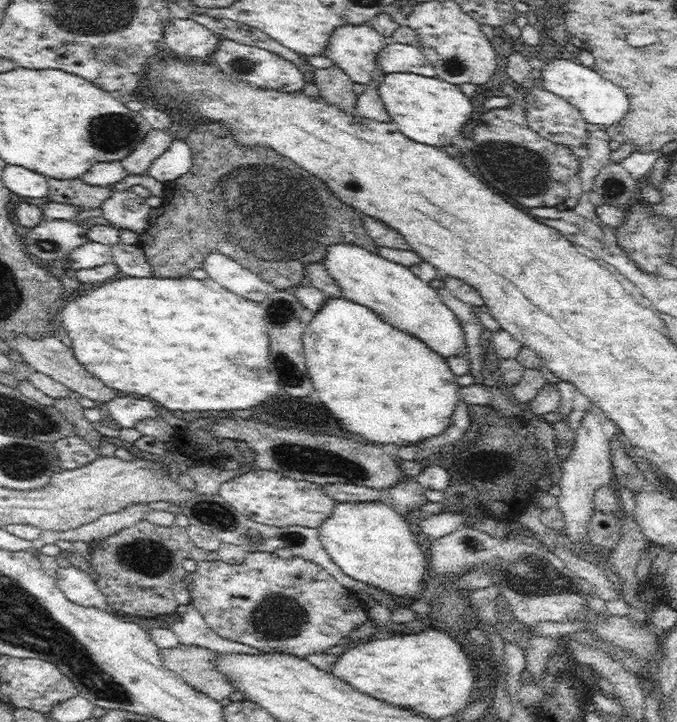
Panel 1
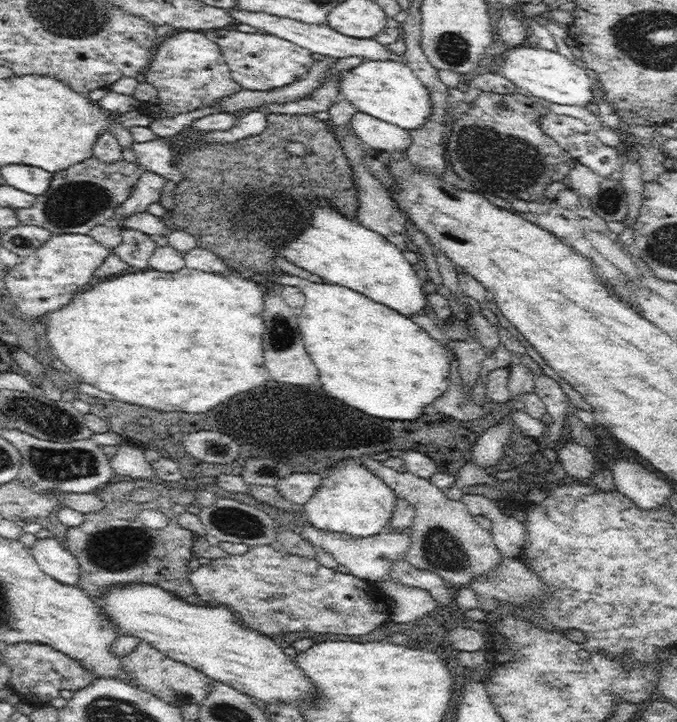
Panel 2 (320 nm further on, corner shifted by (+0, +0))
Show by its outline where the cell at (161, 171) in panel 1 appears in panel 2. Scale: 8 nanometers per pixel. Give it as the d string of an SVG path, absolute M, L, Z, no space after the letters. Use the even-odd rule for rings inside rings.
M155 136L154 140L143 143L134 143L133 150L140 165L147 171L159 174L166 181L173 180L179 183L183 176L170 155L170 147L162 137Z

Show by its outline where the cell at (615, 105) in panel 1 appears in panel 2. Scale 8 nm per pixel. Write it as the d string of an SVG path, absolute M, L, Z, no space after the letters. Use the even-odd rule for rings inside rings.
M522 44L510 47L510 52L506 52L498 72L529 96L562 106L587 107L594 100L595 94L594 84L584 70L574 63L571 56Z

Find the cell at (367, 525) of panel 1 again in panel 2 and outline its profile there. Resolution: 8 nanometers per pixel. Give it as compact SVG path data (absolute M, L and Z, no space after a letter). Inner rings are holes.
M335 460L328 476L322 479L319 489L303 505L303 512L312 526L320 530L367 537L389 527L397 498L394 491L380 477L368 471L362 463L351 461L343 464L336 463Z

